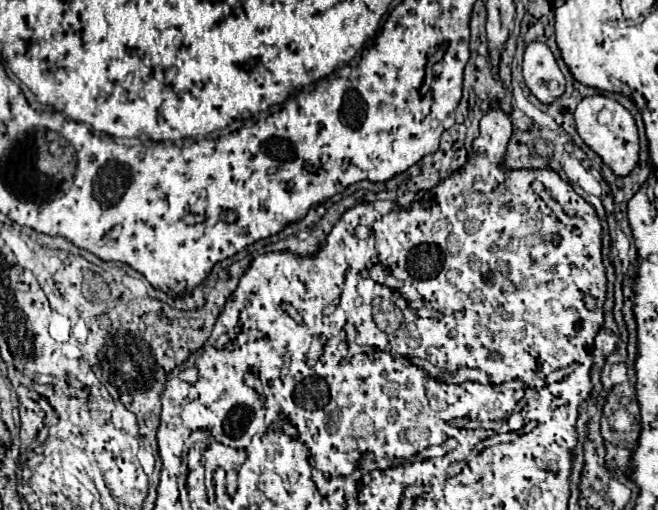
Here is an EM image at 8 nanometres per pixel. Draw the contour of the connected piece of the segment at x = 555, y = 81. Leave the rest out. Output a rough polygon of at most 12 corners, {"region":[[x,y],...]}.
{"region":[[526,47],[522,69],[528,89],[542,103],[564,93],[564,75],[552,51]]}

